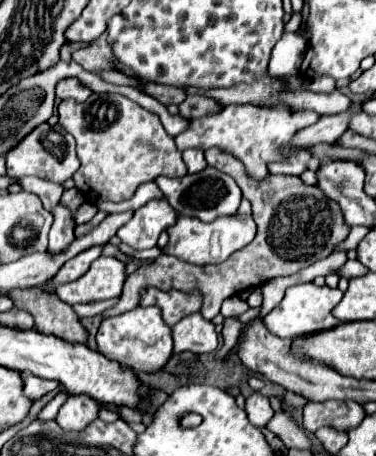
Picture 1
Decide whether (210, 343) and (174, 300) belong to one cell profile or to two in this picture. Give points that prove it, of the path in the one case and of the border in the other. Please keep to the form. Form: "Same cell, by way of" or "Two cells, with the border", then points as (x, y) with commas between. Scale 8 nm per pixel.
Two cells, with the border (171, 328), (173, 328), (179, 321), (181, 321), (181, 319), (186, 318), (187, 315), (200, 312)

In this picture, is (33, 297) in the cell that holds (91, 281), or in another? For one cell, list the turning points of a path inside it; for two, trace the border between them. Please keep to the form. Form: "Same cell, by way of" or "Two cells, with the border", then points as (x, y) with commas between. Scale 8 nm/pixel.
Two cells, with the border (56, 294), (56, 296), (59, 299), (61, 299), (61, 301), (64, 301), (65, 303), (68, 303), (72, 306)

